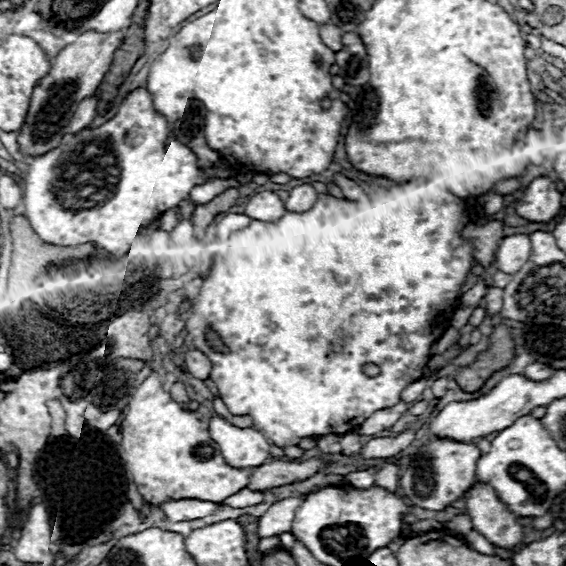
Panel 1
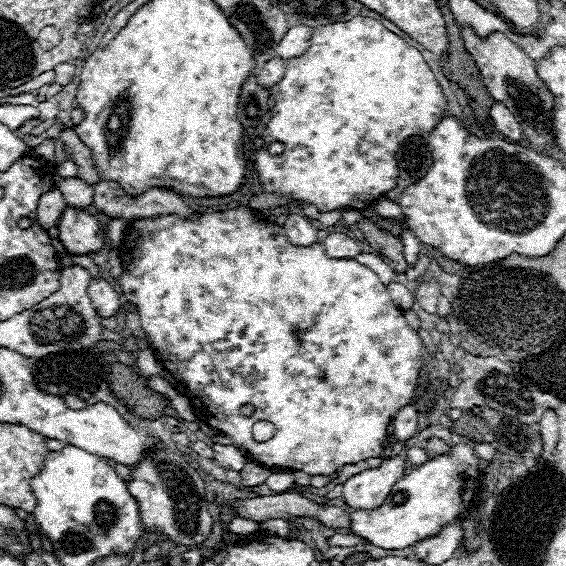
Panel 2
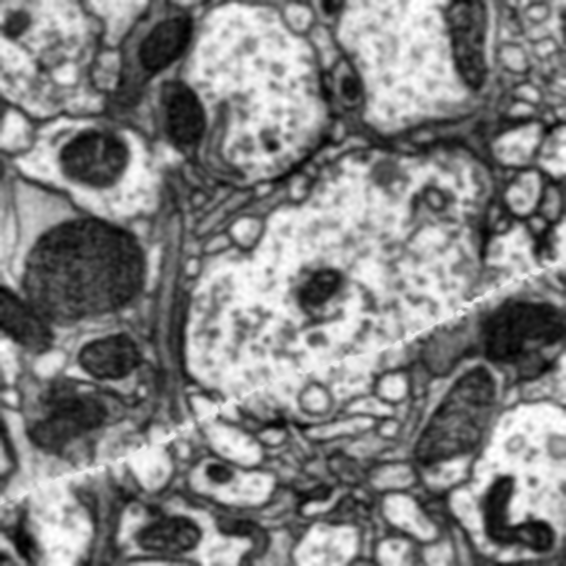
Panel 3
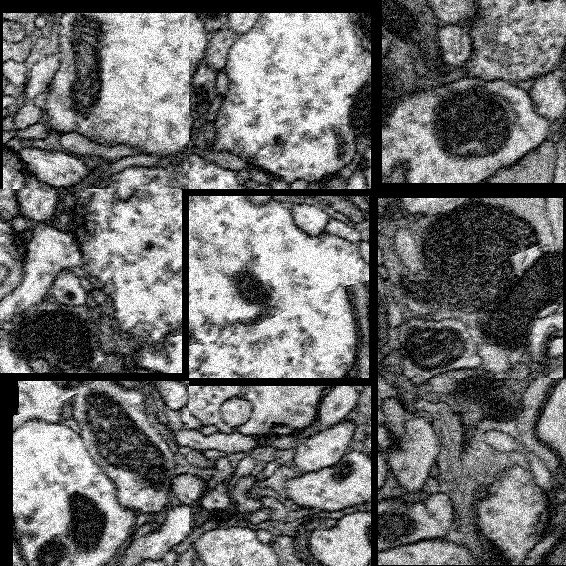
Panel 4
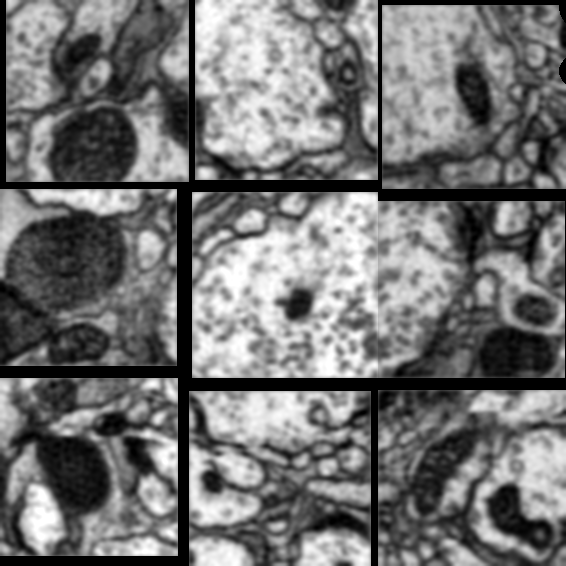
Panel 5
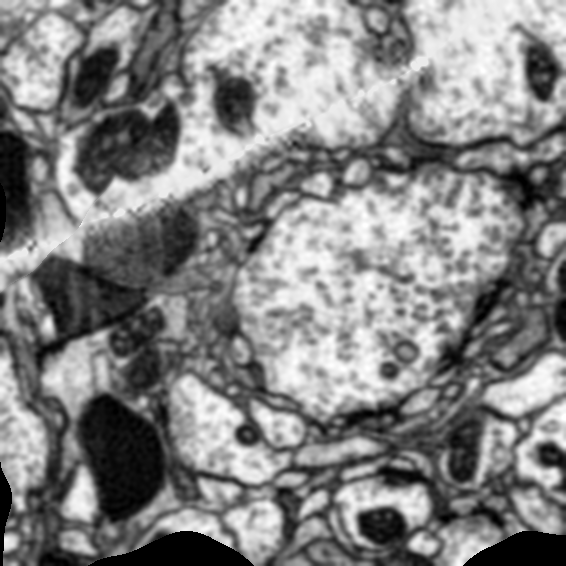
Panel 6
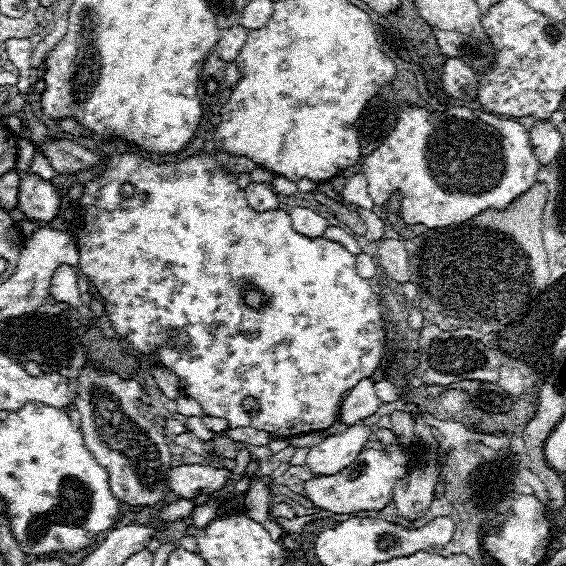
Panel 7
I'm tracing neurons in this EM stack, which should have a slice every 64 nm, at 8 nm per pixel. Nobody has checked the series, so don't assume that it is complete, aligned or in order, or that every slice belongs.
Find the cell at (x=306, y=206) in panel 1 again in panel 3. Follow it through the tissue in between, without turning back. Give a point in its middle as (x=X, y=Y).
(x=298, y=186)

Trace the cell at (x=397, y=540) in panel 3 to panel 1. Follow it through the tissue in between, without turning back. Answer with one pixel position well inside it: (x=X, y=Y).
(x=384, y=561)

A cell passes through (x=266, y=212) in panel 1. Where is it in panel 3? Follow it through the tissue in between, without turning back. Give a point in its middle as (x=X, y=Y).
(x=244, y=232)

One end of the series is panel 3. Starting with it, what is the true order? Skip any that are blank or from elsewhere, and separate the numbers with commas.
3, 4, 7, 5, 2, 6, 1

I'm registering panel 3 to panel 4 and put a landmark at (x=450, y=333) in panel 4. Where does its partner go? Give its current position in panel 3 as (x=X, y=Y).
(x=90, y=345)

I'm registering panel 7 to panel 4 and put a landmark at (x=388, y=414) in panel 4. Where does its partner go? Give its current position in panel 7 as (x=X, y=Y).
(x=397, y=428)

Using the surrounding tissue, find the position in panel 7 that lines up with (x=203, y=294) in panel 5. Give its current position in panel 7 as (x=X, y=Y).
(x=352, y=291)

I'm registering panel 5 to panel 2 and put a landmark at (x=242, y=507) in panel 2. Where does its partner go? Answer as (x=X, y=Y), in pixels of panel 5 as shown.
(x=365, y=492)

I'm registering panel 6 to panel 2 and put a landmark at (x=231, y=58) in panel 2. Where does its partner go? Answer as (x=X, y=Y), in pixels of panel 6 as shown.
(x=418, y=6)

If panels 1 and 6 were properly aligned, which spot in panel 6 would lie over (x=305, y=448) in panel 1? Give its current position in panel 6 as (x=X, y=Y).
(x=343, y=431)

